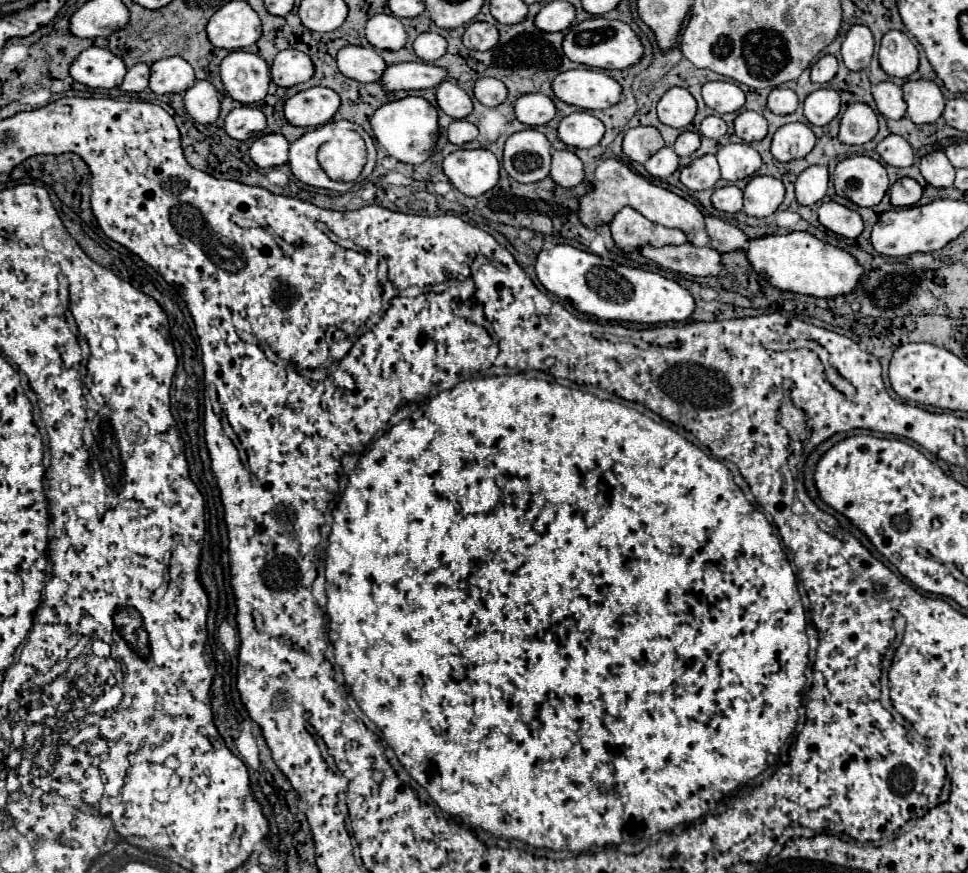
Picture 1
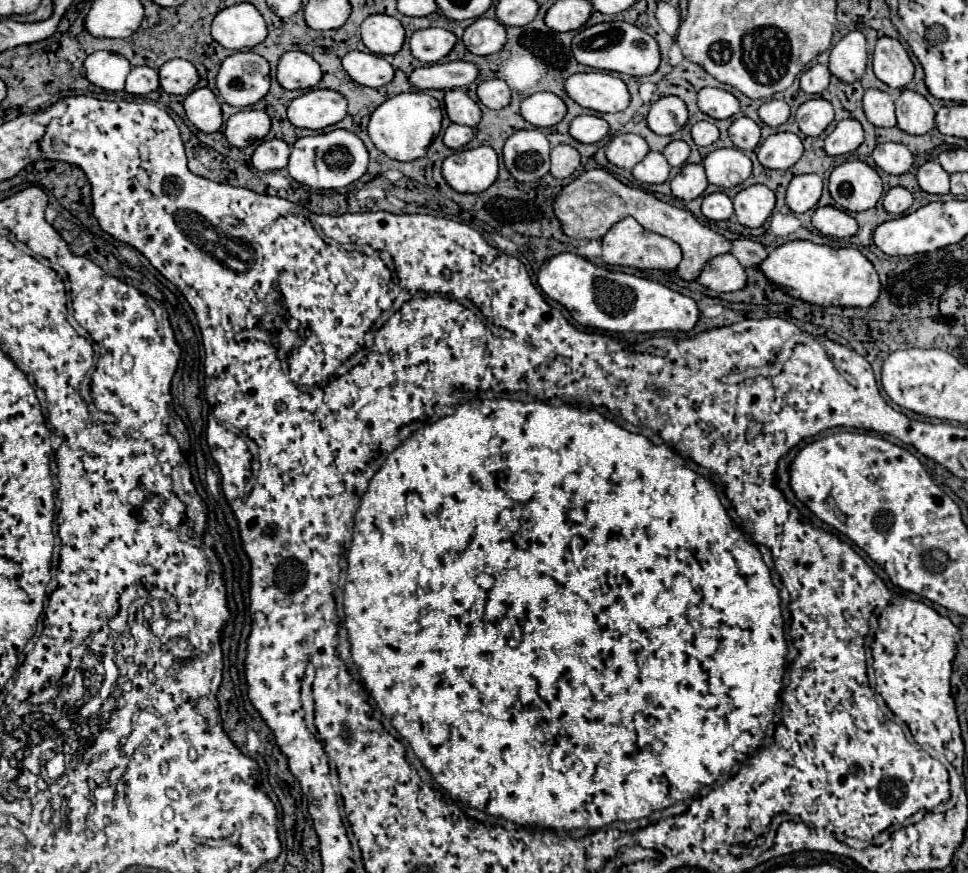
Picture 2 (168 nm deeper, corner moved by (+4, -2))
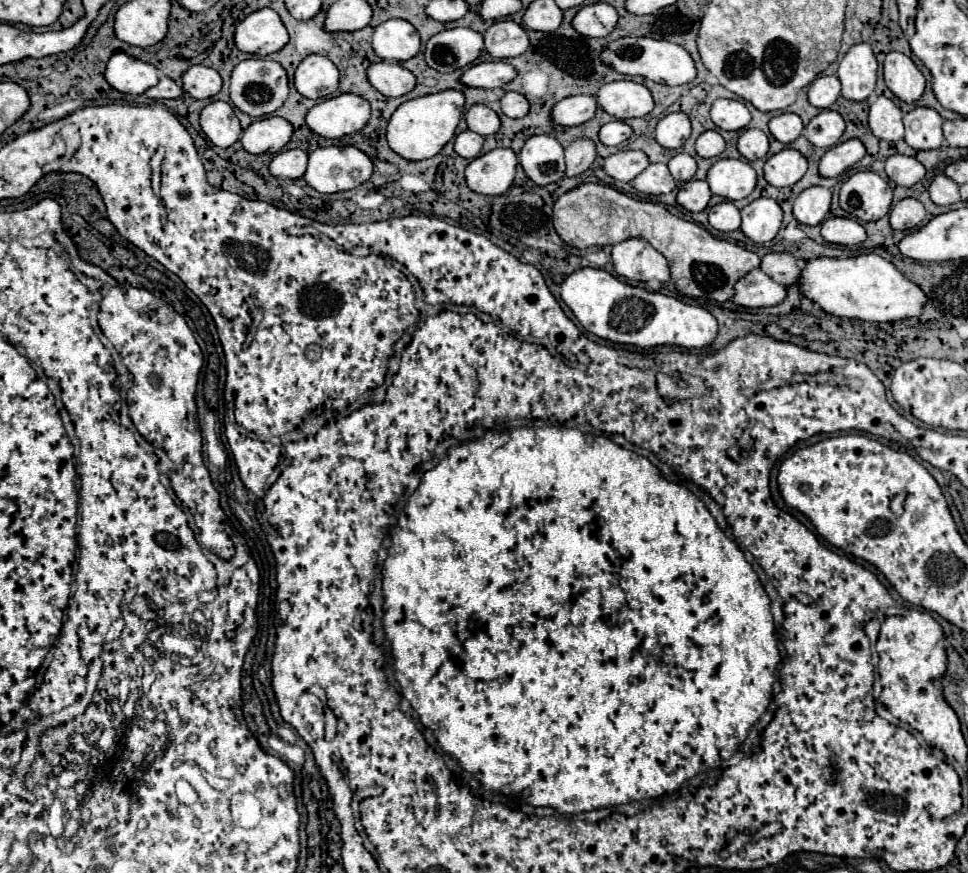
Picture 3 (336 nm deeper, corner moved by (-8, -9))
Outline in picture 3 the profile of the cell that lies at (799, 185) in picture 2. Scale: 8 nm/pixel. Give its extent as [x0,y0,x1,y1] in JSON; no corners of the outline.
[794,187,832,225]

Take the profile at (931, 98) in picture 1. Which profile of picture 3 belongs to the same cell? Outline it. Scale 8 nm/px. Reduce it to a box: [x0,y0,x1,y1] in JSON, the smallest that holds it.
[904,107,944,151]

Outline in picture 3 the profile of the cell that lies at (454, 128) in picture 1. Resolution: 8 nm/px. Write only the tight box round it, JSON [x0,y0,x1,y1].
[454,129,484,159]

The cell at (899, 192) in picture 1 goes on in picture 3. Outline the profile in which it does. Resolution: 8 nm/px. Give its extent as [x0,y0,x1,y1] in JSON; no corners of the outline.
[890,199,926,231]

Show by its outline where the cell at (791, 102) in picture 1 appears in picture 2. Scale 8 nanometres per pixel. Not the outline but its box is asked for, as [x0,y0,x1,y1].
[758,100,790,126]

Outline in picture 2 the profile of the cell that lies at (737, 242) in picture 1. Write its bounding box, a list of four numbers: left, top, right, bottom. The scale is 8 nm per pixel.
[730,238,768,266]

